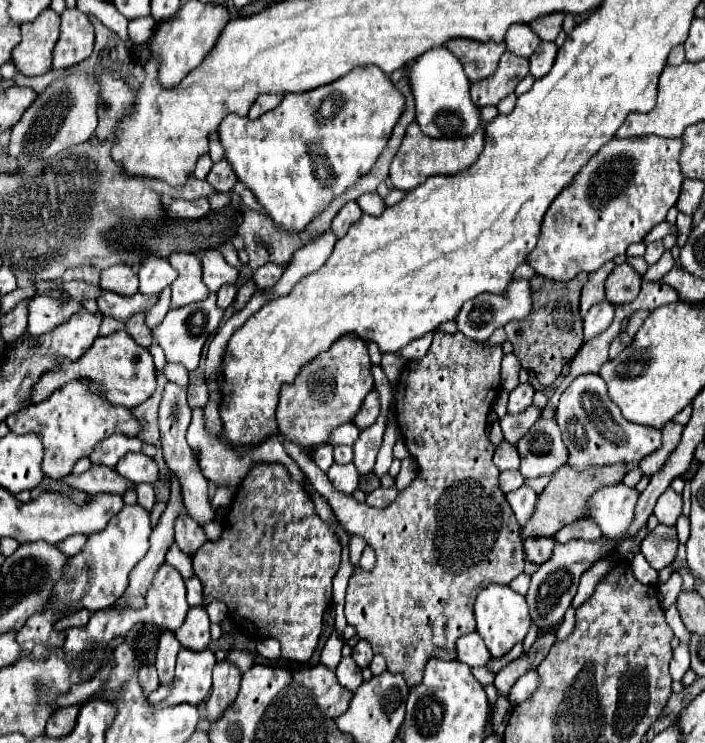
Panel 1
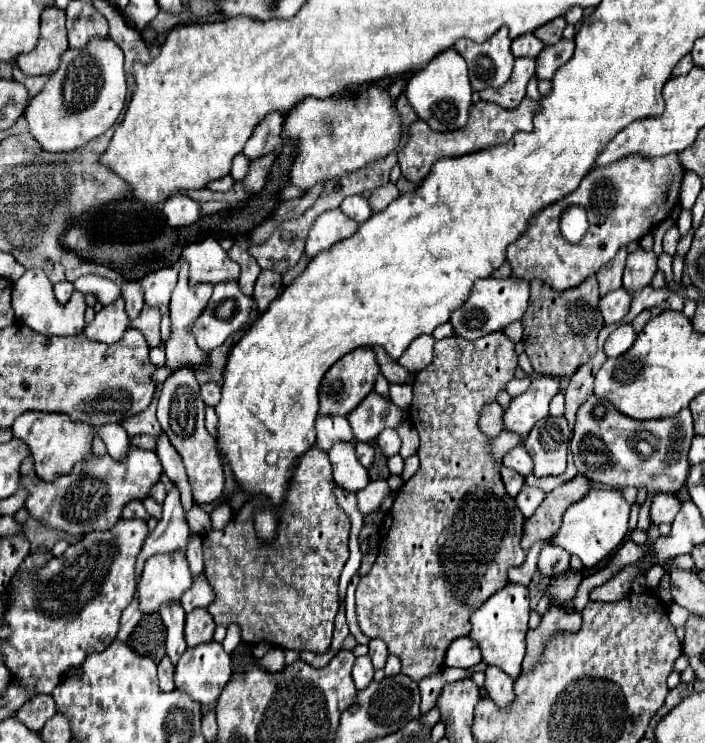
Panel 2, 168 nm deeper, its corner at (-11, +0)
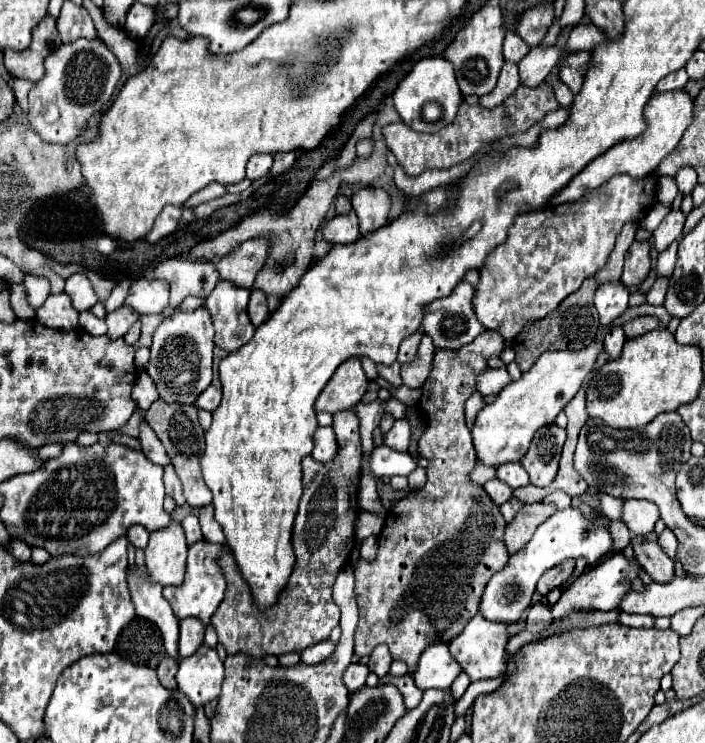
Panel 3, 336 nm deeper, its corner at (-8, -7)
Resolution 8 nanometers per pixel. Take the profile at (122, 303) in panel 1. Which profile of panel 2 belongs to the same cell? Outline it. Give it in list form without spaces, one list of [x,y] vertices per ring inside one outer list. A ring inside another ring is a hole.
[[[80,276],[76,282],[74,282],[74,288],[78,292],[90,292],[98,298],[98,302],[102,306],[108,306],[112,304],[116,298],[122,296],[120,292],[120,286],[108,278],[100,278],[100,276]]]

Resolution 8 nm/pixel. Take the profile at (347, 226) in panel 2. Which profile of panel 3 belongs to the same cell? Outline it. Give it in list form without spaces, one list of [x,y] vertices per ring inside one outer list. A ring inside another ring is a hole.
[[[351,209],[345,215],[337,215],[333,221],[329,221],[323,227],[323,237],[331,243],[339,243],[339,245],[349,245],[353,241],[359,239],[359,221],[355,211]]]

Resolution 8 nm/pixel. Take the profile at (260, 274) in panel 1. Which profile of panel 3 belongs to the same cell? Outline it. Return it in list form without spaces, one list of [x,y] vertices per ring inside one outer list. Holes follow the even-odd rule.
[[[251,291],[249,297],[249,319],[253,327],[259,327],[263,321],[267,321],[269,311],[267,311],[267,297],[261,291]]]

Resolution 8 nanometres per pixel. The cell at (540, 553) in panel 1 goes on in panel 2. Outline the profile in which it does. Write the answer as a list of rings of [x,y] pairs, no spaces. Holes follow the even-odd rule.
[[[546,544],[538,558],[538,570],[544,576],[554,576],[558,572],[564,572],[570,566],[570,554],[564,552],[564,548],[556,548],[556,544]]]

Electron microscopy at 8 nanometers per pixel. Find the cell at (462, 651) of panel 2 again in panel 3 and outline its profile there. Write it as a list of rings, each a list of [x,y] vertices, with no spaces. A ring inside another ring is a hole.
[[[435,643],[421,653],[413,679],[421,691],[447,689],[451,687],[451,683],[457,679],[459,673],[461,667],[451,657],[449,647],[445,643]]]

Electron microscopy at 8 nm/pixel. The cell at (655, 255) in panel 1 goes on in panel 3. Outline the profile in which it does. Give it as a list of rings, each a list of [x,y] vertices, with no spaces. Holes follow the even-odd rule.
[[[673,209],[663,221],[661,225],[653,231],[653,239],[655,239],[655,249],[657,251],[665,251],[677,237],[681,237],[685,225],[685,215],[681,209]]]

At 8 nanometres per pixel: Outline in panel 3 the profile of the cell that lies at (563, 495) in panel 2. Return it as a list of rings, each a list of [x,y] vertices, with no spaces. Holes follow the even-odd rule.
[[[533,503],[533,505],[525,505],[511,523],[507,523],[505,527],[505,545],[507,551],[513,555],[517,553],[521,547],[527,545],[527,541],[533,537],[535,529],[553,515],[555,507],[551,503]]]

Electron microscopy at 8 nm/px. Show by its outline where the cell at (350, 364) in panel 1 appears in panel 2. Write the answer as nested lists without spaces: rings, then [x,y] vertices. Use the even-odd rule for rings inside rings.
[[[356,348],[356,352],[348,352],[344,360],[338,360],[324,374],[324,380],[320,384],[320,412],[318,414],[334,416],[340,410],[340,414],[348,416],[348,412],[352,412],[374,390],[378,376],[380,376],[380,366],[376,362],[372,348]]]

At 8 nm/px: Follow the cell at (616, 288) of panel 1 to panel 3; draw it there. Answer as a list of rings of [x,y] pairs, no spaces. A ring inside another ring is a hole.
[[[633,241],[633,245],[629,247],[625,255],[625,267],[623,267],[623,277],[621,277],[621,283],[625,287],[633,289],[641,281],[645,281],[645,277],[651,271],[649,251],[651,251],[649,241]]]

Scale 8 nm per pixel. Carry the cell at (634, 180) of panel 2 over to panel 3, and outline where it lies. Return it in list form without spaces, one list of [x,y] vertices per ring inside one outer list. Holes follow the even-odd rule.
[[[615,175],[599,189],[585,193],[577,201],[557,205],[555,209],[549,207],[517,215],[517,219],[507,231],[505,243],[497,245],[489,253],[489,259],[485,259],[485,267],[479,269],[479,283],[475,285],[473,297],[473,311],[477,313],[477,321],[487,331],[497,331],[505,341],[511,341],[521,333],[527,323],[549,315],[567,295],[581,287],[583,279],[595,275],[595,271],[605,265],[609,253],[613,251],[615,237],[619,235],[625,221],[639,221],[647,213],[647,207],[653,203],[655,193],[657,183],[651,175],[639,181],[631,179],[629,175]]]

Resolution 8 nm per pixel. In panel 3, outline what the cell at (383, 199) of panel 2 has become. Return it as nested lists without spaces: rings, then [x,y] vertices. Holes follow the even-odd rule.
[[[357,189],[351,195],[353,209],[359,217],[359,231],[361,235],[379,229],[387,221],[387,213],[391,207],[391,195],[383,189]]]

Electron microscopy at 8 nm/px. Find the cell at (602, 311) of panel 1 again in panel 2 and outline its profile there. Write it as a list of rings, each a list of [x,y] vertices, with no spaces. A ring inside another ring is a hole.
[[[620,288],[614,292],[608,292],[606,296],[600,298],[600,312],[604,316],[604,324],[618,324],[630,310],[630,294]]]

